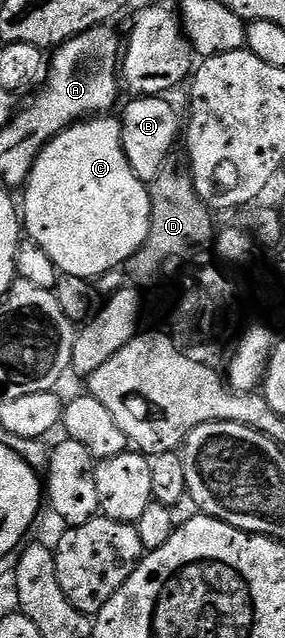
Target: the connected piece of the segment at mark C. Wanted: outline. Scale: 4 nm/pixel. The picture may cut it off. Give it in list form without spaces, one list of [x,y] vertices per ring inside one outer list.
[[[112,115],[78,121],[56,134],[37,155],[22,192],[22,225],[27,236],[50,255],[61,274],[70,277],[93,279],[119,265],[121,268],[140,250],[150,231],[148,185],[134,175],[126,159],[119,120]]]

